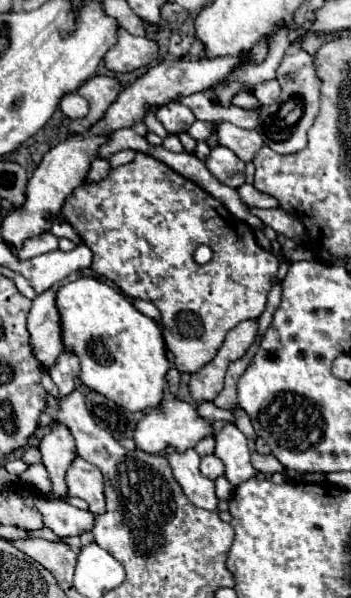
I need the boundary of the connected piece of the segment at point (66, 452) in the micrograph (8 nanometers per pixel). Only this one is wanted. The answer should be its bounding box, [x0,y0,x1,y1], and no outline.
[41,424,75,500]

